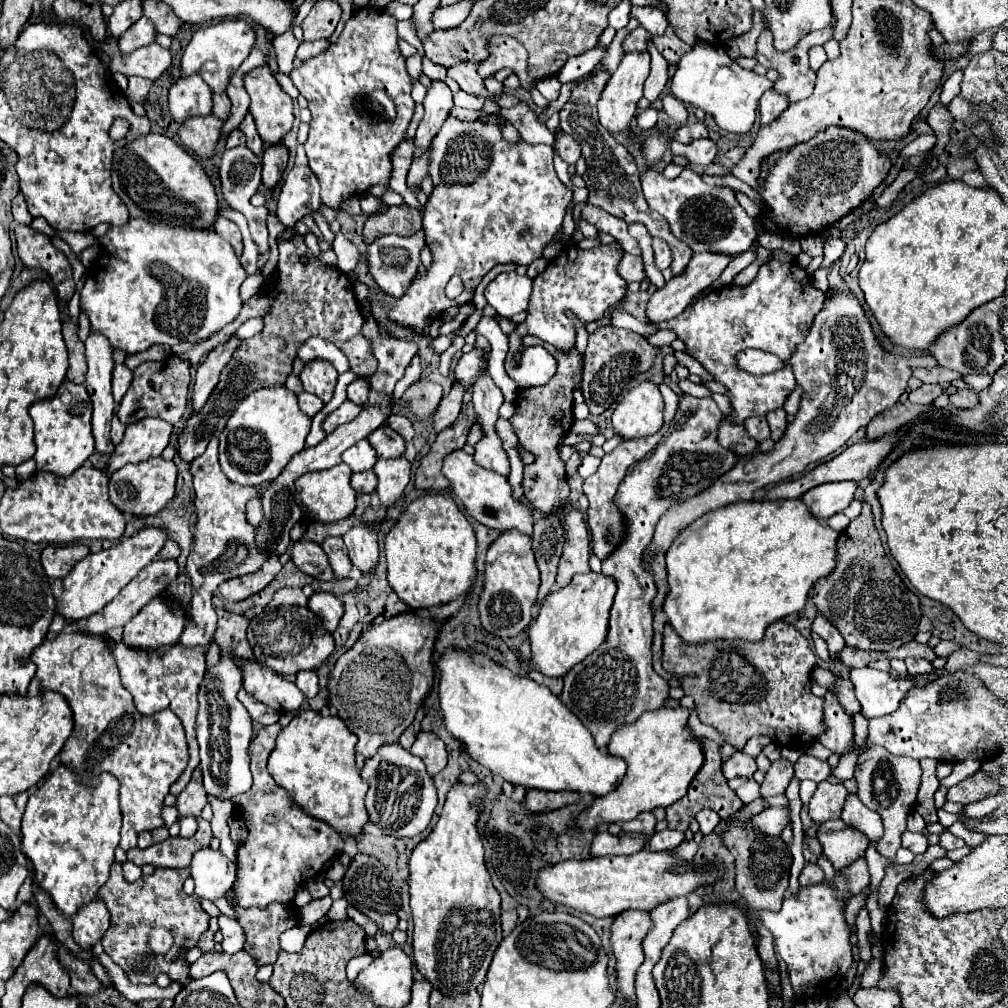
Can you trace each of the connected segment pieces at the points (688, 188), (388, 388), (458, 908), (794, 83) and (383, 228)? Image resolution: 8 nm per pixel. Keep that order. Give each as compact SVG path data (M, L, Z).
M650 166L642 172L642 190L644 198L652 210L660 212L668 224L672 234L688 244L694 252L722 252L728 256L738 256L754 244L758 236L754 220L746 214L746 210L738 204L732 188L708 186L702 178L692 170L682 170L674 180L666 180L662 172Z
M357 301L359 310L364 317L364 336L368 336L368 340L372 340L372 354L376 356L378 368L372 374L372 388L384 394L392 394L396 382L404 376L404 370L408 368L410 360L416 354L416 344L414 342L404 342L404 340L396 340L396 338L384 338L378 332L378 324L372 316L371 312L364 308Z
M476 780L474 784L458 782L450 788L440 820L432 828L426 840L422 840L410 854L410 908L414 916L414 960L424 978L448 996L468 992L468 986L480 986L484 982L494 950L502 940L500 928L500 894L492 886L490 874L484 864L484 846L476 828L478 816L484 810L486 784Z
M832 14L832 22L828 24L828 28L822 28L820 32L810 32L808 36L804 36L792 50L788 52L776 52L772 42L770 42L770 32L764 30L760 36L758 36L758 42L756 42L756 60L758 64L761 64L767 69L776 69L779 73L778 80L774 82L774 88L780 92L780 94L786 94L790 102L796 102L796 100L804 100L812 94L814 90L814 80L816 80L816 72L810 70L808 66L808 50L812 46L820 46L824 42L828 42L832 38L832 28L834 28L834 14Z
M408 204L390 206L386 214L370 216L364 226L364 240L372 242L376 236L382 234L398 234L398 236L412 236L422 228L422 214Z

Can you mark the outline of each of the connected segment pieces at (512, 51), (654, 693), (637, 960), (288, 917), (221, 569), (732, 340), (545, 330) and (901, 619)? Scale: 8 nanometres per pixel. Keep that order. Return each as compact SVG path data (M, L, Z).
M494 36L490 40L490 58L480 62L478 74L482 78L488 78L496 74L498 70L508 68L520 76L520 84L526 92L530 92L536 84L528 76L528 52L522 48L522 44L510 36Z
M684 394L668 434L648 456L626 472L618 486L614 502L628 520L628 536L612 556L602 562L602 572L612 576L618 586L610 612L608 640L564 676L564 690L560 694L560 700L564 700L592 732L598 748L608 746L618 726L638 720L642 712L662 708L668 698L668 682L652 670L652 598L656 596L656 586L652 576L644 570L642 554L652 540L654 526L668 508L706 490L736 464L734 452L722 448L716 440L720 420L722 412L712 398Z
M626 910L618 914L612 924L612 950L618 962L616 966L618 990L632 1006L636 1006L636 994L634 994L636 968L644 960L642 938L650 930L650 926L652 922L648 912L640 912L640 910Z
M232 888L232 892L228 892L226 898L236 912L236 922L242 926L242 930L246 934L246 942L244 942L242 950L254 958L256 966L274 964L278 960L278 952L280 952L278 938L284 930L300 924L300 910L294 904L270 904L268 908L240 908L234 898L234 888Z
M212 438L206 452L190 464L190 472L194 476L194 506L196 506L196 520L192 526L194 542L188 556L188 576L192 580L192 602L190 602L190 620L180 636L180 642L188 648L204 646L208 650L214 630L216 630L216 612L212 606L214 590L230 578L244 576L250 572L260 570L264 564L264 552L260 552L254 544L254 526L246 522L246 500L256 496L260 498L270 484L262 484L258 488L240 486L230 482L218 464L218 438Z
M772 260L772 262L768 262L768 264L764 264L760 268L760 272L754 278L754 282L748 284L746 288L730 284L730 286L712 290L708 296L704 296L698 302L694 302L692 306L688 306L674 320L658 322L654 326L674 330L678 334L678 338L688 346L688 352L716 378L716 382L720 382L720 384L724 384L728 388L728 398L732 400L732 408L734 408L734 414L728 420L740 424L746 418L766 416L766 412L782 408L784 400L794 390L796 380L794 380L794 374L792 374L792 370L788 366L782 368L780 372L772 372L772 374L764 374L764 376L752 376L750 372L744 372L744 370L740 370L736 366L736 354L746 350L746 348L758 348L758 350L776 354L780 360L788 360L792 356L792 352L796 350L796 346L806 338L814 316L820 312L822 302L824 302L824 294L814 290L812 278L804 272L804 268L800 268L794 262Z
M620 242L612 244L598 244L592 250L580 250L578 246L568 246L554 258L544 272L534 278L532 298L528 306L528 316L508 334L508 354L505 359L505 370L509 377L516 383L518 368L512 368L515 353L522 344L524 336L536 336L544 342L550 342L556 350L568 352L576 344L576 326L570 320L574 314L584 326L588 322L596 322L604 318L604 314L620 306L626 298L626 280L618 274L618 262L622 260L624 250Z
M870 512L858 516L854 522L850 522L850 526L846 528L844 536L838 538L838 558L836 558L836 568L834 568L834 572L832 572L828 578L822 578L822 580L818 580L818 582L814 584L812 600L814 600L814 604L816 604L816 610L818 610L822 616L826 616L828 622L830 622L832 626L838 628L838 632L842 634L842 638L844 638L844 642L846 642L848 648L860 648L860 650L896 650L896 648L900 648L902 644L914 640L916 630L918 630L918 622L920 622L920 602L918 602L918 596L916 596L914 592L910 592L910 590L902 584L902 578L898 576L898 572L896 572L894 568L888 568L886 552L884 552L884 548L882 548L882 542L880 542L880 536L878 536L876 528L874 528L874 522L870 520Z

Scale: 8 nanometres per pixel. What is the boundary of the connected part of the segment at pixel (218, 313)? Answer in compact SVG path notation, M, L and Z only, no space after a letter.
M130 218L124 226L110 226L104 236L96 236L104 254L92 270L86 272L86 282L80 290L80 310L90 320L90 332L106 336L114 350L138 354L154 344L176 346L182 342L202 342L230 324L240 308L240 284L246 280L246 270L234 248L212 228L186 230L168 224L152 224L148 220Z

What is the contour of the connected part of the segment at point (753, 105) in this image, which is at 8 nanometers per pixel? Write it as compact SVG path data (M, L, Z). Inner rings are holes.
M696 42L692 50L682 56L680 64L676 66L676 74L670 82L672 94L678 100L704 110L724 132L732 134L750 132L756 120L758 100L770 86L772 82L768 78L758 76L752 70L740 68L736 62L730 60L724 48L716 48L706 42Z

